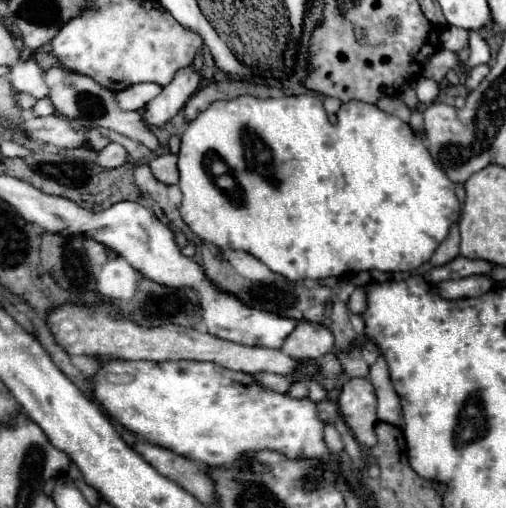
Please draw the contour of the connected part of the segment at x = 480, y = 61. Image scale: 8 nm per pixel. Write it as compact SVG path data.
M470 31L470 57L468 57L468 67L476 67L476 65L484 65L490 61L490 47L488 43L480 37L478 31Z

